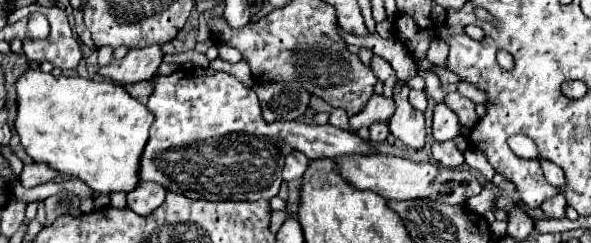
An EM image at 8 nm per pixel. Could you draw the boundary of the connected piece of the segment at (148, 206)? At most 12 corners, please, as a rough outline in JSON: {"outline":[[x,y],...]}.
{"outline":[[141,181],[127,193],[127,207],[151,215],[165,199],[159,183]]}

